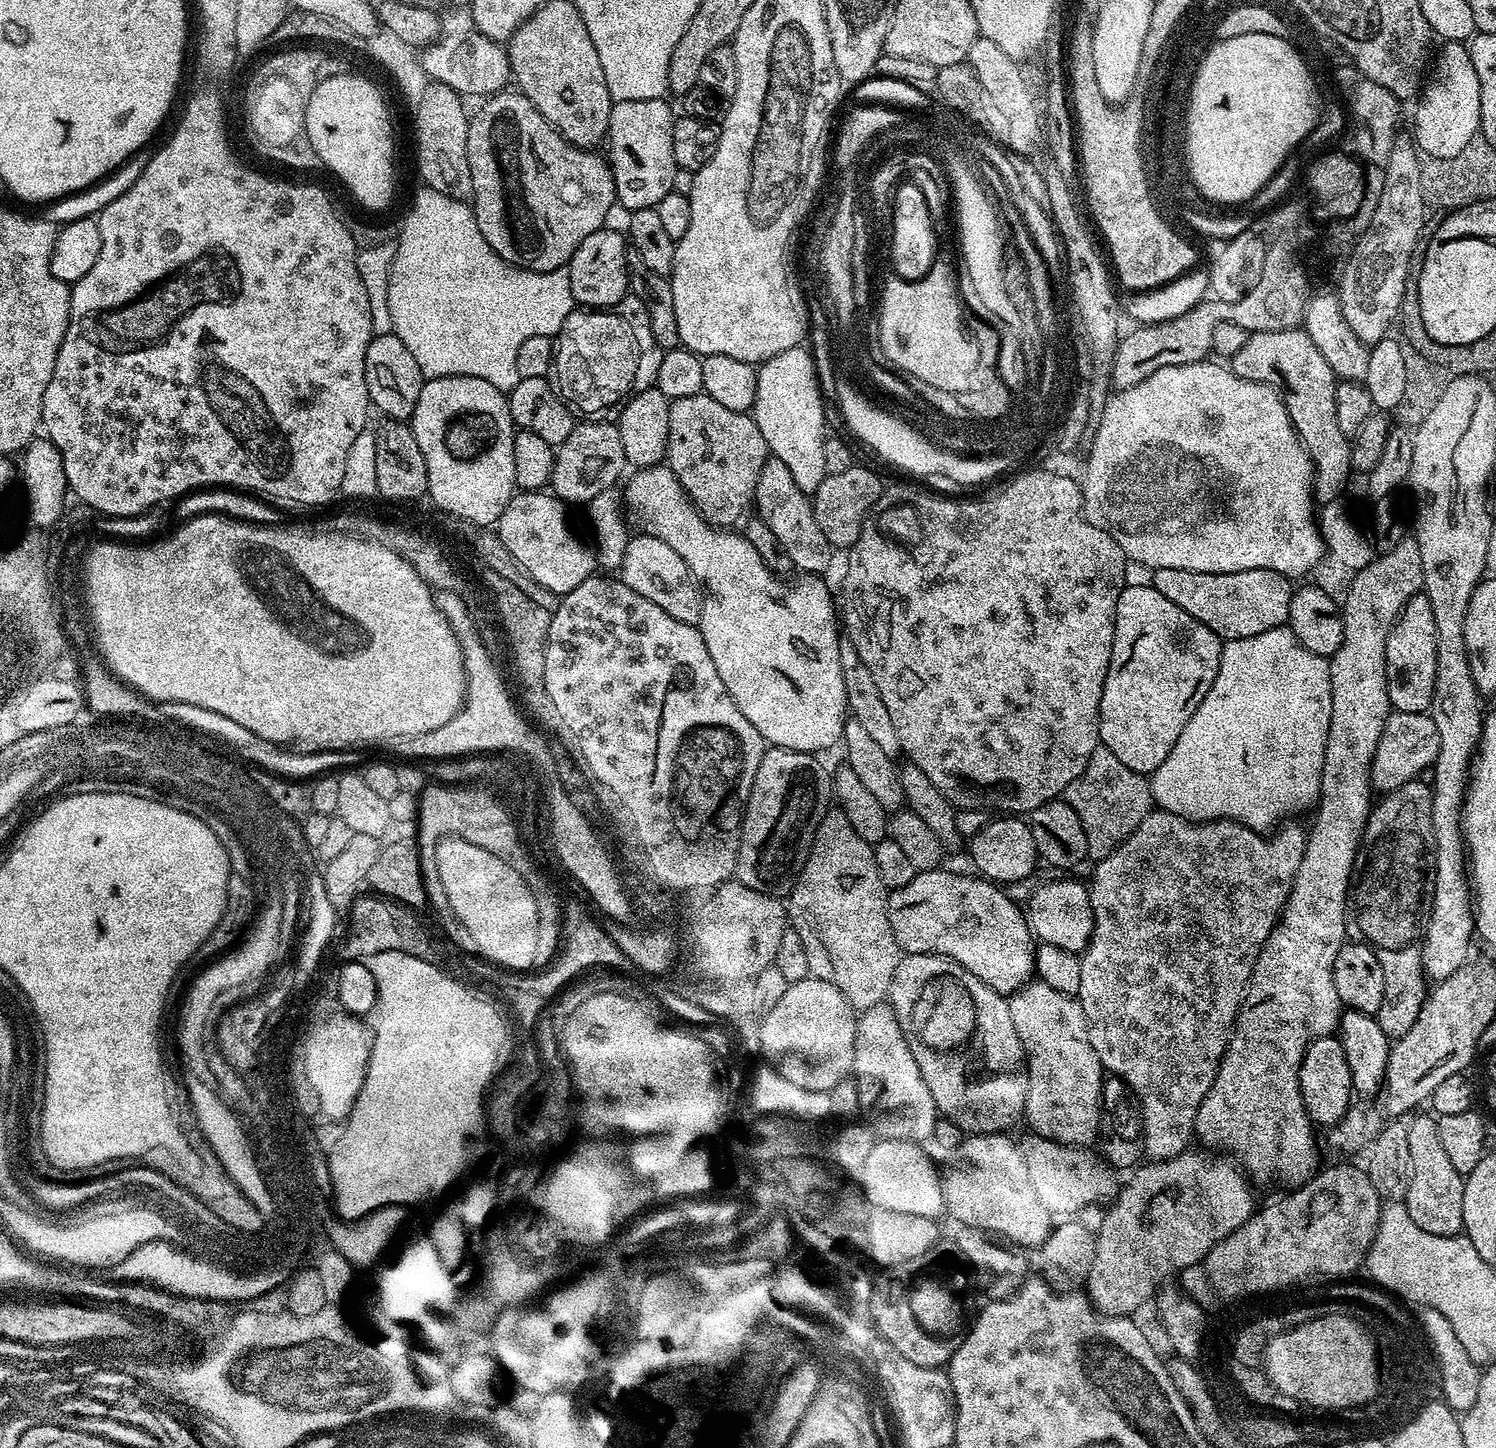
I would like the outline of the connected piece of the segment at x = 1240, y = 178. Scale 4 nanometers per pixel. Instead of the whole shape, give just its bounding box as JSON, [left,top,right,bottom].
[1186,33,1318,204]

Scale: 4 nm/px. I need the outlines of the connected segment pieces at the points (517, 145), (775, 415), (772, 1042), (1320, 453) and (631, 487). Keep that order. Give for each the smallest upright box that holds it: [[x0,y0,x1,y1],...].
[[466,90,617,271],[754,347,828,494],[759,978,857,1094],[1230,327,1353,477],[628,466,849,754]]

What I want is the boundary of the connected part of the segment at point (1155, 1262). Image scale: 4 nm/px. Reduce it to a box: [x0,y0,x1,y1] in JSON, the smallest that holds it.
[1086,1150,1258,1318]

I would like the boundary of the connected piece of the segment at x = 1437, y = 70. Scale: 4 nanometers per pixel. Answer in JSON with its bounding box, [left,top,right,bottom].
[1415,42,1480,158]

